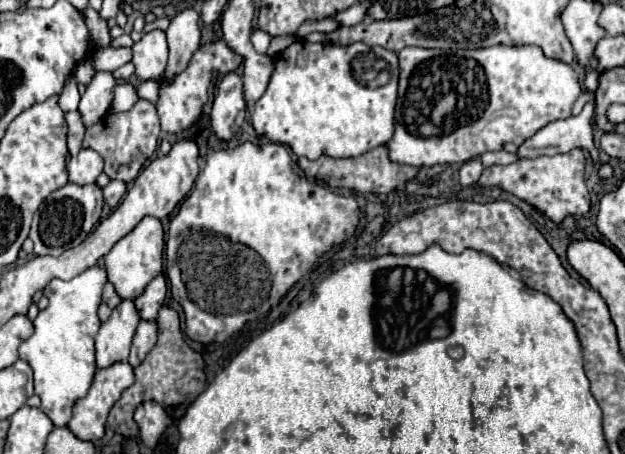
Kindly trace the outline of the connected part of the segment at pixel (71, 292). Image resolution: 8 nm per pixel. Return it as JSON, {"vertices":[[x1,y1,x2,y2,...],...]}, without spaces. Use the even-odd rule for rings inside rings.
{"vertices":[[99,264,87,268,69,282,59,278,51,280,43,290,49,298,49,306,33,320,35,332,19,346,19,358,29,362,35,374,35,394,41,398,39,408,51,418,55,426,65,426,69,422,75,400,89,392,97,372,95,336,101,326,97,308,101,304,105,282,107,272]]}

